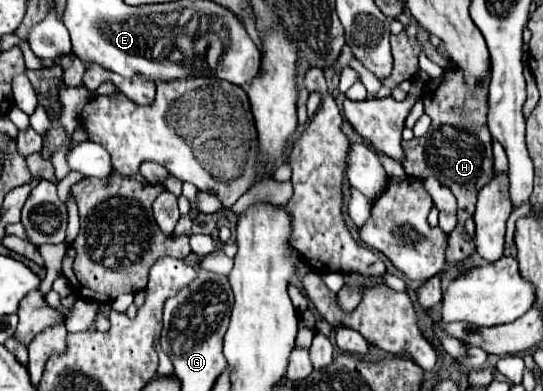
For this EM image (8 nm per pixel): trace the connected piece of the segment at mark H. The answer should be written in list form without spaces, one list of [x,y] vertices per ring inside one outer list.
[[[450,68],[444,72],[438,86],[434,86],[428,100],[424,100],[424,112],[432,118],[430,130],[422,138],[402,142],[404,160],[400,160],[400,164],[408,176],[436,176],[456,196],[458,226],[448,236],[446,260],[464,262],[464,258],[468,258],[476,250],[474,240],[470,240],[470,236],[464,230],[464,222],[466,218],[474,216],[478,190],[484,184],[488,184],[494,176],[492,136],[486,128],[486,84],[478,84],[478,92],[470,92],[466,88],[462,70]]]

